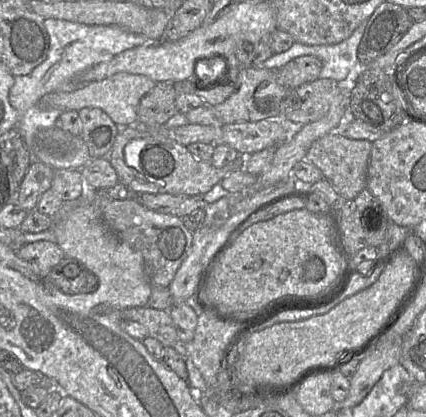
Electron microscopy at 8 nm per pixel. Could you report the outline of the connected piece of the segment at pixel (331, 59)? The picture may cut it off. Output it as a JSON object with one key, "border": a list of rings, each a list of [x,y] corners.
{"border":[[[365,22],[349,38],[338,44],[309,46],[295,42],[287,51],[273,54],[264,67],[278,69],[294,58],[312,55],[322,62],[319,78],[336,82],[347,81],[349,72],[357,65],[357,49],[363,35]]]}

